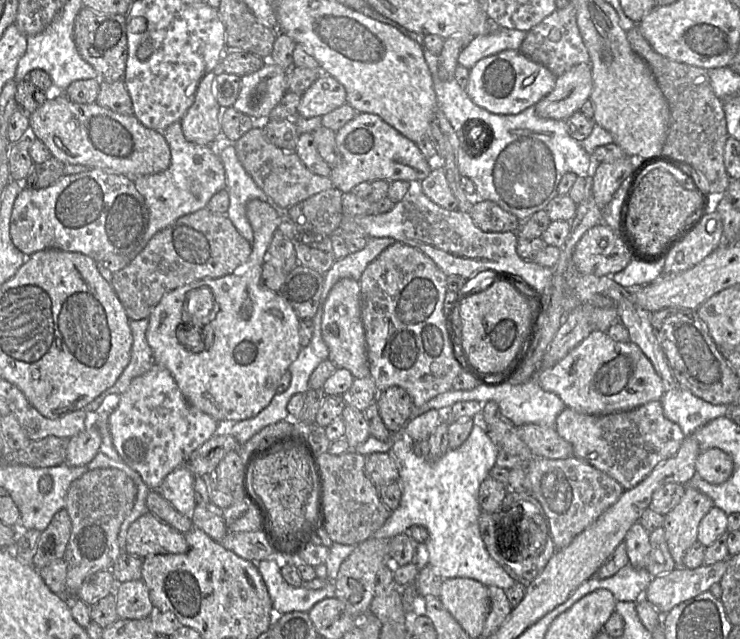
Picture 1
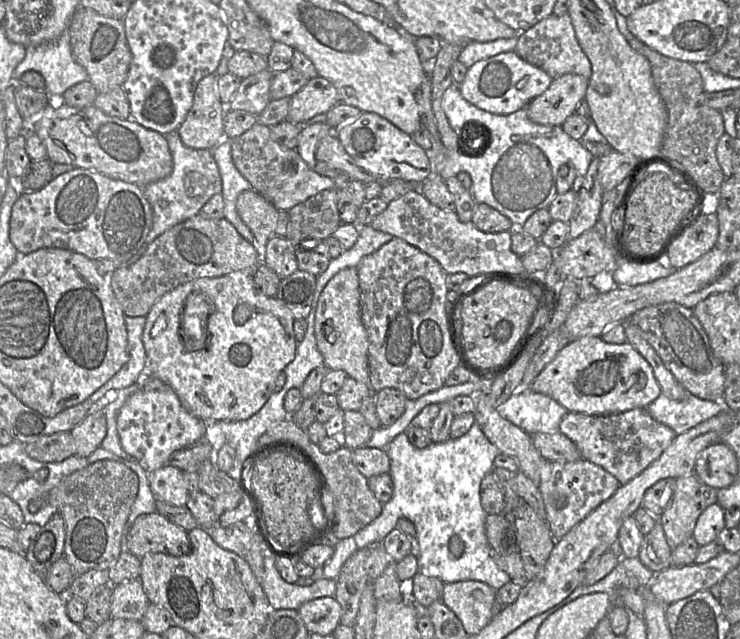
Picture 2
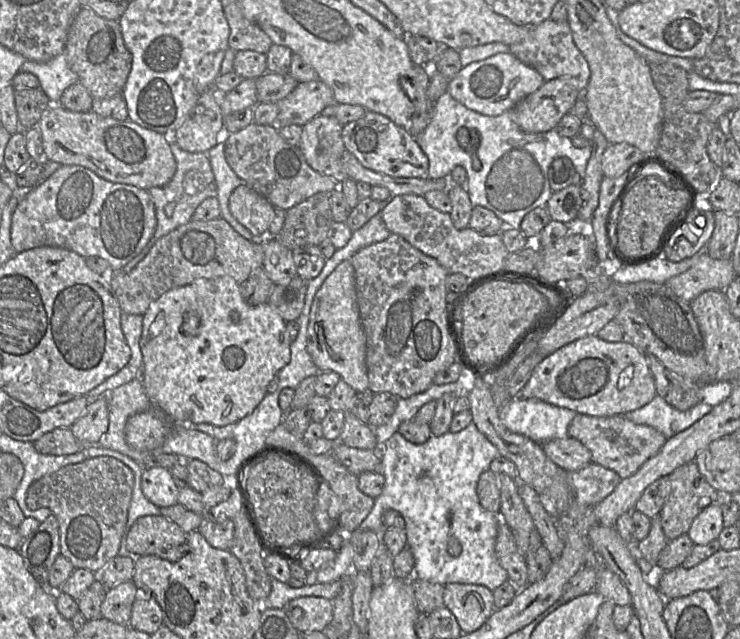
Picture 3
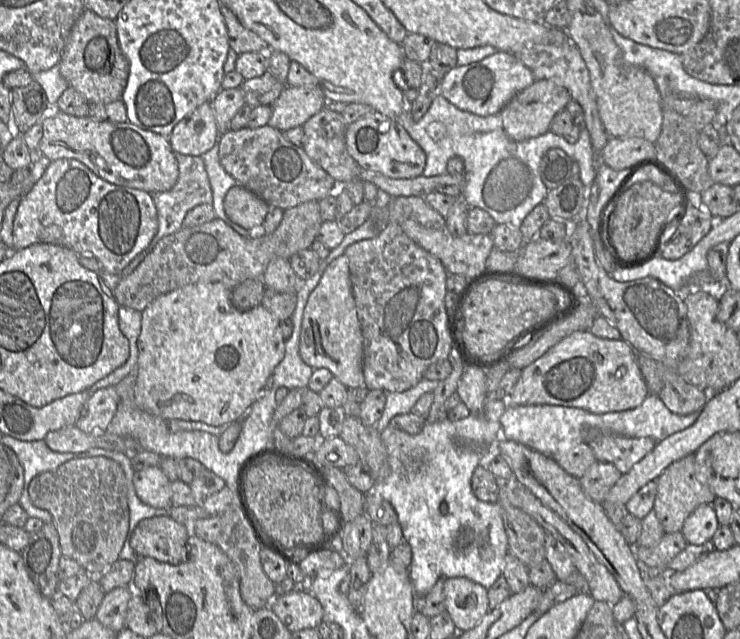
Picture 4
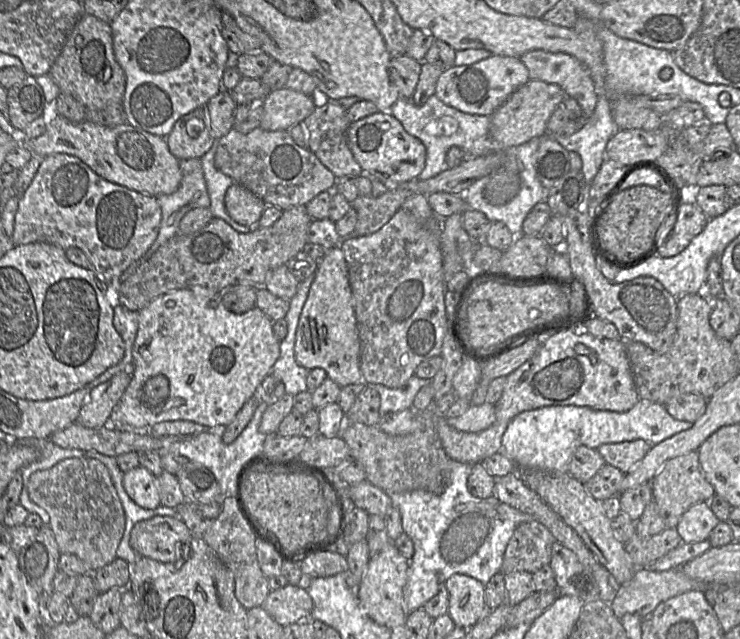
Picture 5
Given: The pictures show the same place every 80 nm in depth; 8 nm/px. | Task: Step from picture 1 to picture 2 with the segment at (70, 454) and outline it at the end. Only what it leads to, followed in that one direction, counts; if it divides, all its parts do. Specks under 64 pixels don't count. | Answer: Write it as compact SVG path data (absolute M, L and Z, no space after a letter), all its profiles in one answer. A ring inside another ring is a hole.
M103 411L89 412L83 421L71 431L76 445L75 455L89 457L100 447L106 432L107 422Z

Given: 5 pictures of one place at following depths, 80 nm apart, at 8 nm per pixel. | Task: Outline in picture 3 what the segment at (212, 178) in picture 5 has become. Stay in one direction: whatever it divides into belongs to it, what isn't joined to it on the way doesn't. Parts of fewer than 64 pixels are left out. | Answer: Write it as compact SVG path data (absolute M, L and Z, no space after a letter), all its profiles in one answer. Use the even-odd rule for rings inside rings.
M219 141L207 152L207 155L217 184L217 199L221 208L221 217L226 220L242 237L249 241L252 240L252 233L238 222L230 212L230 195L234 189L242 185L244 181L236 175L227 163L225 158L224 142Z

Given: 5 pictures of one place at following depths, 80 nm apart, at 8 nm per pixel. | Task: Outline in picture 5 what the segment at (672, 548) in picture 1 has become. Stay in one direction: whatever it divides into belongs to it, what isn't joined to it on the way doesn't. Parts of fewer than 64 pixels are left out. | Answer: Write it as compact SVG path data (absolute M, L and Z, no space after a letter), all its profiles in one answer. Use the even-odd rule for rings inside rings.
M697 451L668 460L651 481L652 499L656 503L666 528L675 528L688 508L699 502L708 502L715 494L714 487L705 478Z

